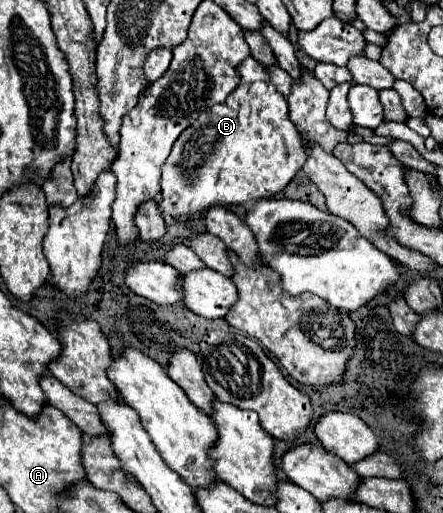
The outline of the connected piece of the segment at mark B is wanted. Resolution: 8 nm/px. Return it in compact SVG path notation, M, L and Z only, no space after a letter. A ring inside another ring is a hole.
M249 58L239 66L241 82L239 86L229 94L229 98L223 104L217 104L205 112L203 118L193 122L181 138L177 138L165 166L163 166L163 180L161 180L161 190L163 198L159 200L159 210L161 216L191 216L207 206L215 204L243 204L247 200L261 200L269 198L277 192L281 192L291 178L301 170L301 166L307 160L305 148L301 144L301 136L295 128L295 124L289 120L289 110L285 96L279 94L265 74L265 68ZM183 154L193 154L199 158L195 164L183 164Z

